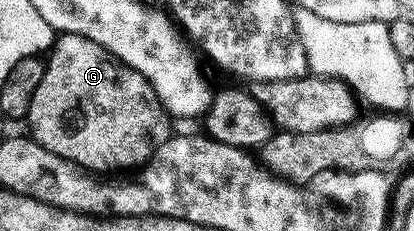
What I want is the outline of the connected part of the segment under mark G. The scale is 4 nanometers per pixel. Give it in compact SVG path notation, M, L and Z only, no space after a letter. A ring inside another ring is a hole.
M70 32L54 39L47 59L49 61L45 64L45 73L34 86L33 97L29 100L28 131L31 139L43 146L43 150L51 150L51 154L90 173L117 172L120 168L140 169L148 165L158 146L171 135L171 117L159 102L151 82L147 82L143 74L122 64L103 46Z

